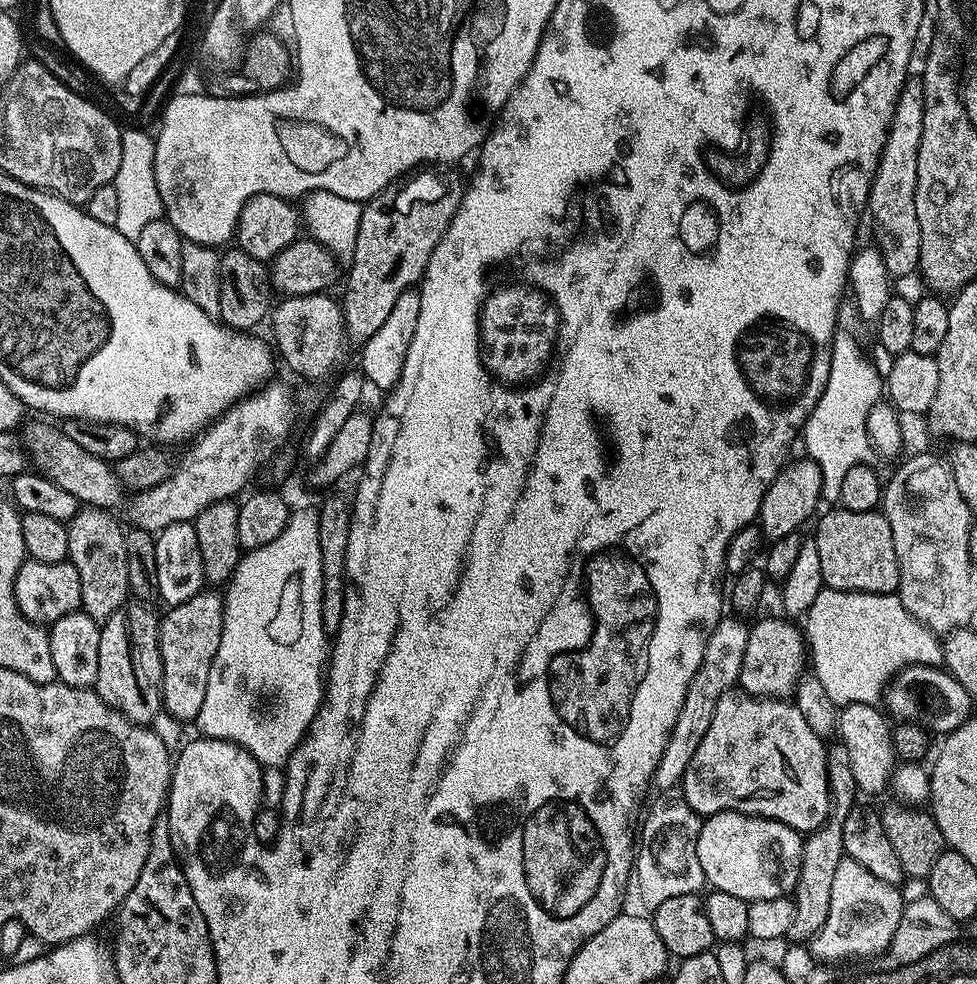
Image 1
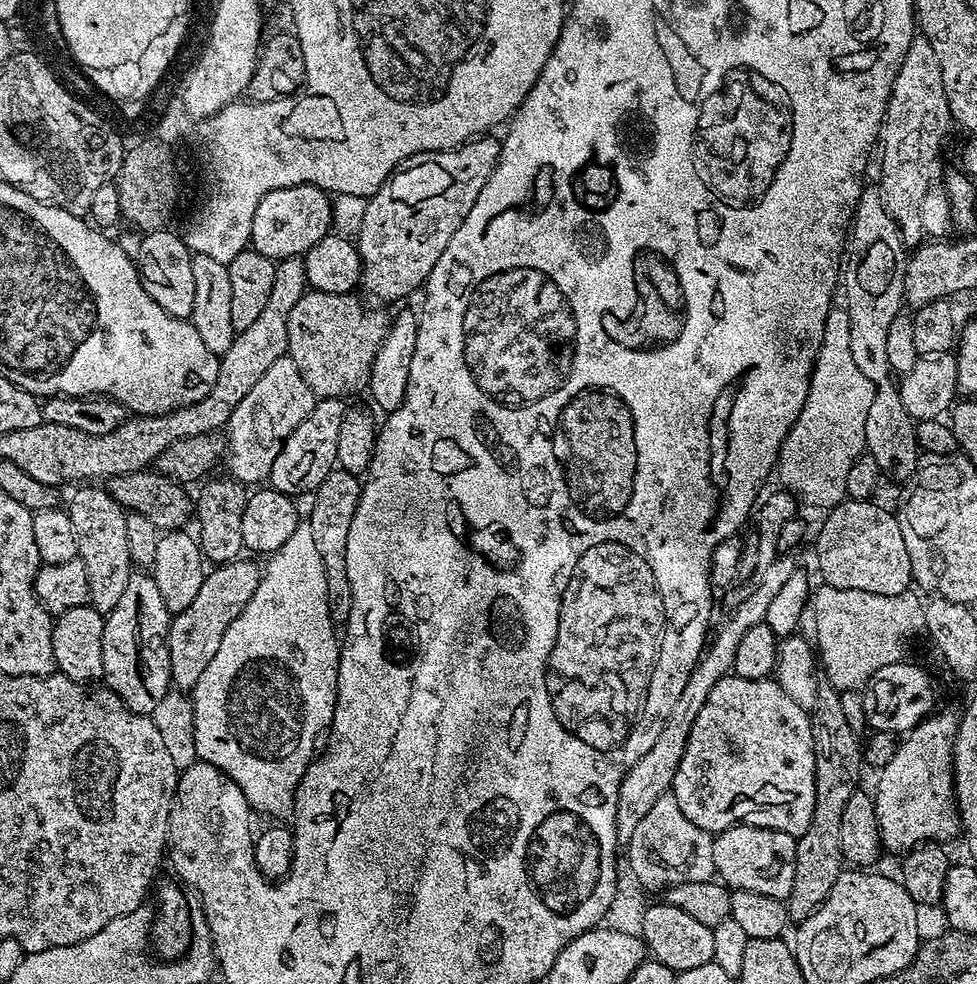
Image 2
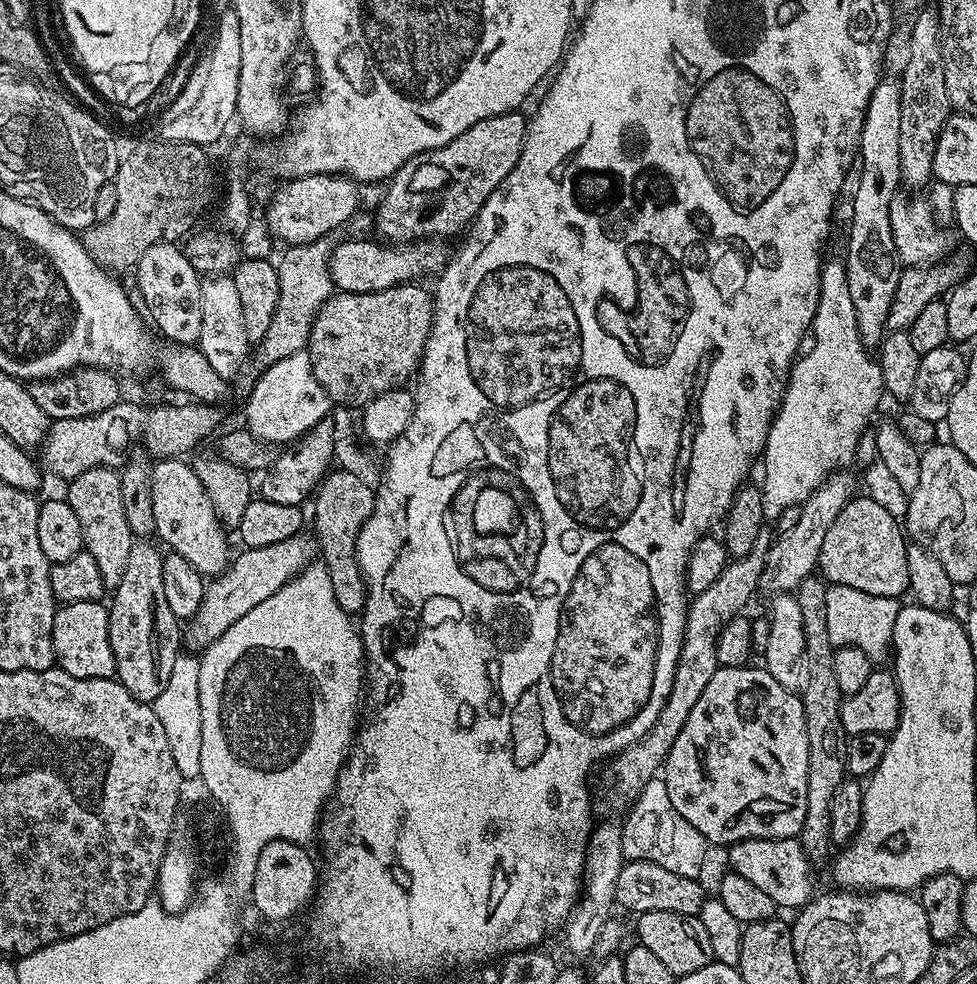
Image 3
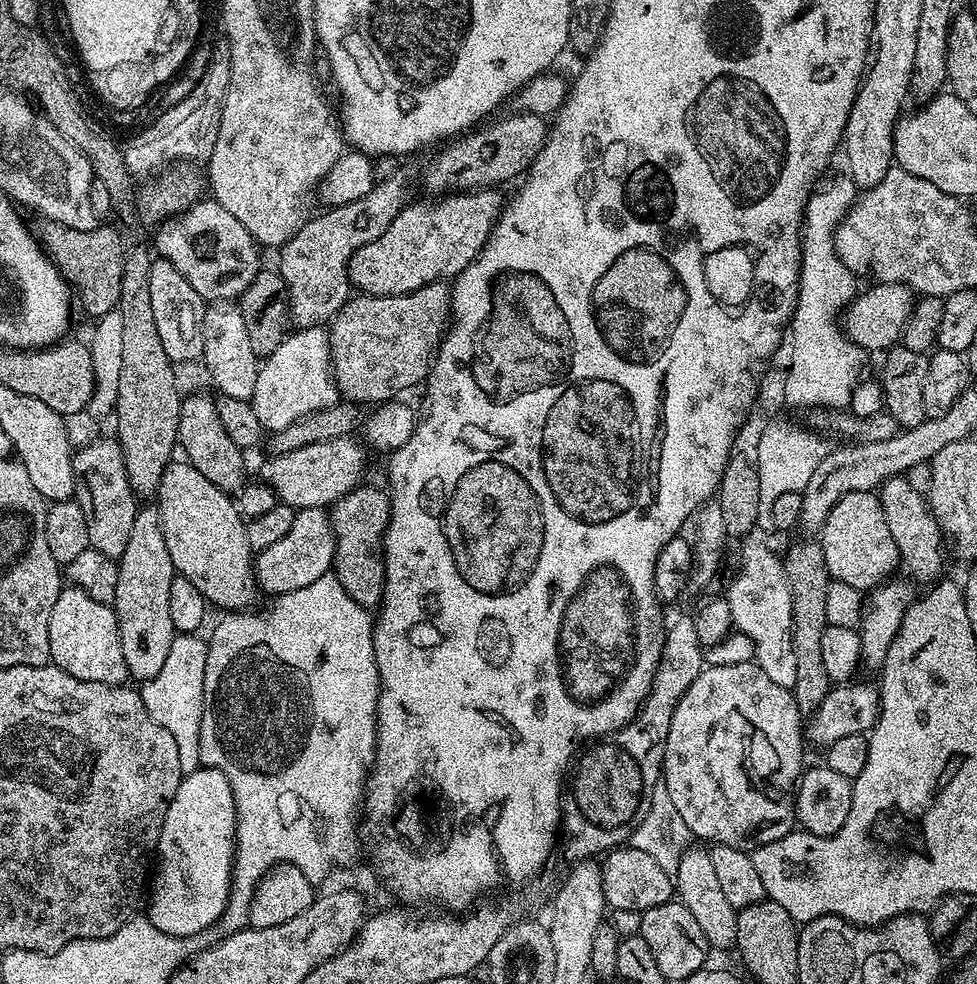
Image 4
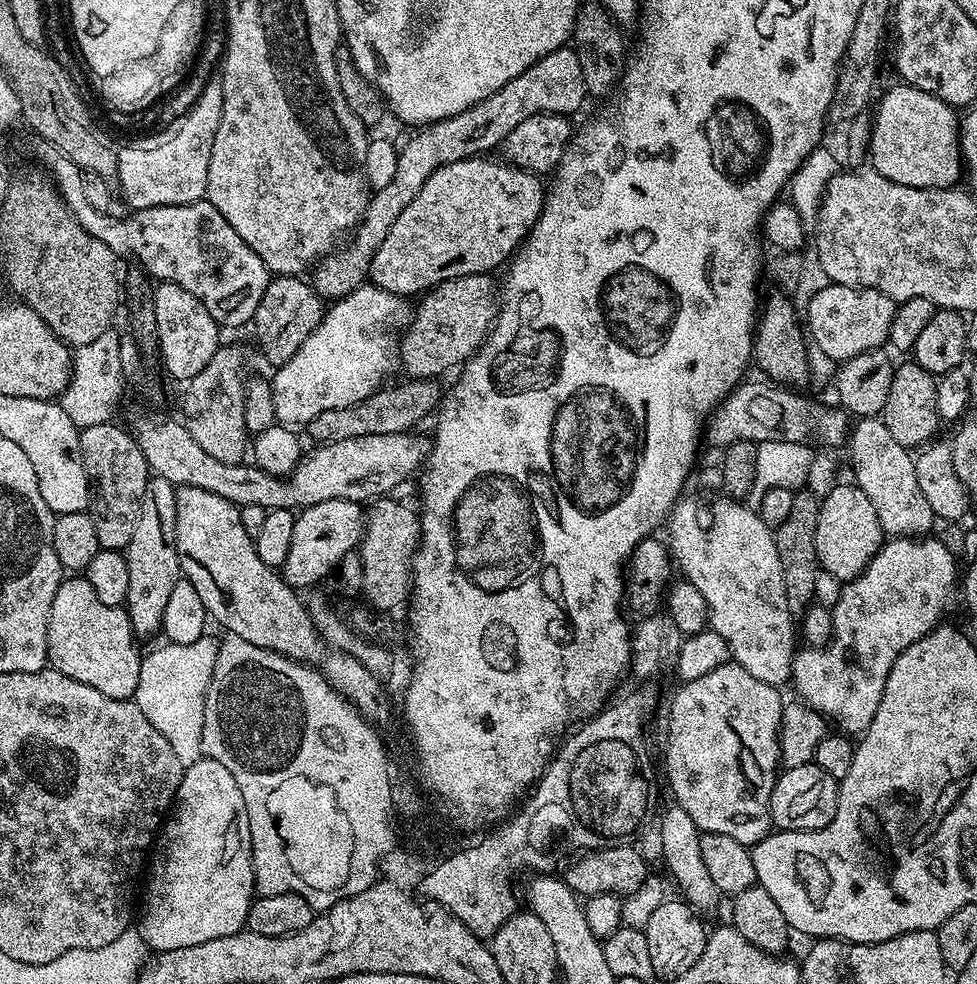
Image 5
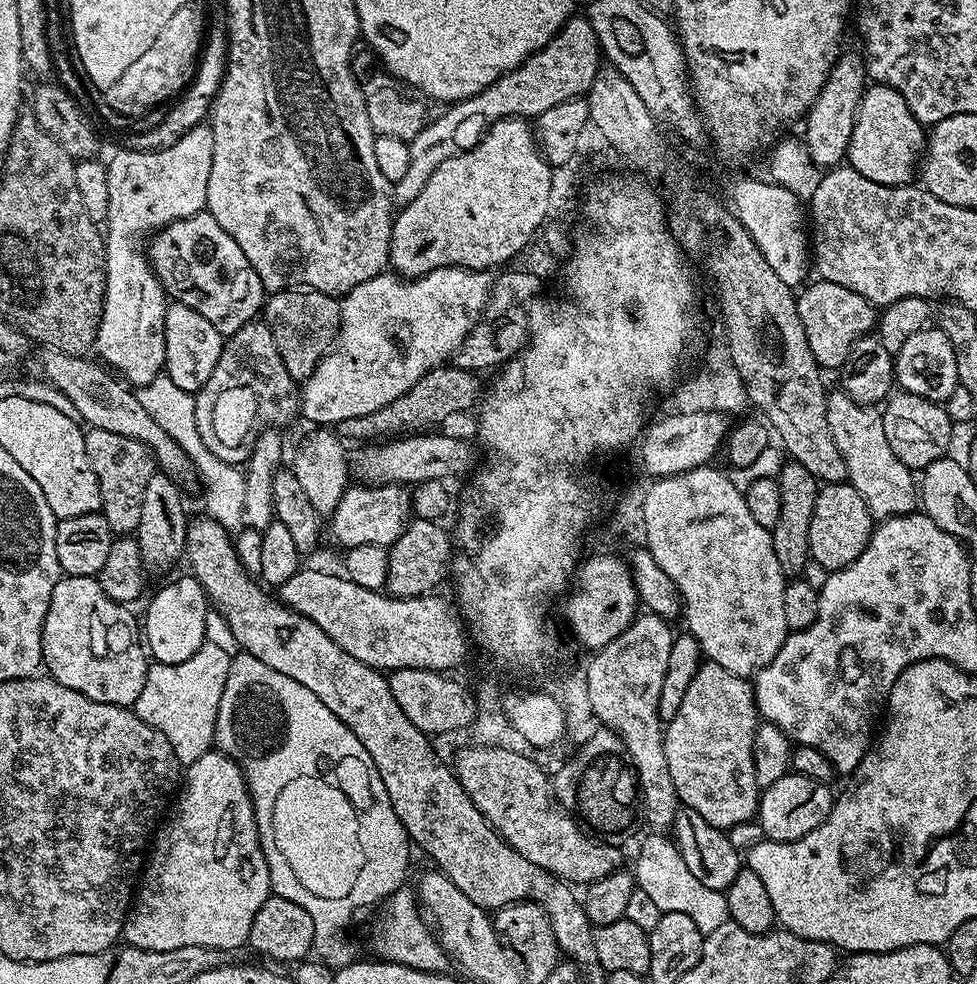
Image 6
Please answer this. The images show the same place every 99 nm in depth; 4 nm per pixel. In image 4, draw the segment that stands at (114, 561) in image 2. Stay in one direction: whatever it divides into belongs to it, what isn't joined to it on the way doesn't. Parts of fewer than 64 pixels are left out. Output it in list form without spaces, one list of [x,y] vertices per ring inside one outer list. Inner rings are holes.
[[[94,440],[85,448],[77,447],[72,458],[72,469],[76,479],[74,499],[82,506],[82,514],[86,514],[90,547],[119,558],[126,550],[126,542],[130,542],[130,530],[134,527],[138,511],[138,497],[130,486],[119,440]]]

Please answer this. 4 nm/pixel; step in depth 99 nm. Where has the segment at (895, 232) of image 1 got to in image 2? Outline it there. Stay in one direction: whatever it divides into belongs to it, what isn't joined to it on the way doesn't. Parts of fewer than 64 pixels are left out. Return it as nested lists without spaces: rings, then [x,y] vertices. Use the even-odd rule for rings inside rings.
[[[922,34],[913,35],[910,46],[898,66],[898,74],[892,83],[892,93],[884,111],[884,123],[880,125],[878,153],[880,152],[880,197],[882,206],[886,206],[886,214],[895,222],[900,230],[900,241],[906,246],[916,246],[925,239],[921,221],[921,205],[923,195],[933,183],[932,162],[940,150],[940,142],[950,125],[950,113],[946,102],[946,90],[942,86],[942,70],[938,67],[938,58],[930,42]]]

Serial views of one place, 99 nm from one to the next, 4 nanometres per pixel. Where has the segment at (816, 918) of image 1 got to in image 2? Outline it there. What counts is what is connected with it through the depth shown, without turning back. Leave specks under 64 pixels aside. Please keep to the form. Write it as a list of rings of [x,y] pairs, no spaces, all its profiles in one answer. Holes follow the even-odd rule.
[[[827,682],[821,683],[810,715],[814,738],[814,815],[810,818],[810,826],[806,826],[806,834],[796,837],[794,886],[790,886],[786,901],[788,919],[792,922],[810,918],[810,914],[824,905],[830,890],[834,890],[834,882],[838,882],[845,863],[842,846],[838,842],[842,810],[846,810],[846,802],[850,802],[852,795],[861,787],[862,740],[846,720],[840,692]]]

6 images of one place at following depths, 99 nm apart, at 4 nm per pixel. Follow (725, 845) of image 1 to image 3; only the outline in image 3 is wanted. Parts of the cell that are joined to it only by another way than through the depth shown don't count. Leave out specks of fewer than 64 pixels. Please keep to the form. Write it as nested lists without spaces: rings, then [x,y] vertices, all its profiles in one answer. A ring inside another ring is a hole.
[[[799,839],[743,840],[727,849],[731,871],[742,874],[754,882],[776,903],[777,909],[799,910],[813,899],[812,872],[808,855],[802,850]]]

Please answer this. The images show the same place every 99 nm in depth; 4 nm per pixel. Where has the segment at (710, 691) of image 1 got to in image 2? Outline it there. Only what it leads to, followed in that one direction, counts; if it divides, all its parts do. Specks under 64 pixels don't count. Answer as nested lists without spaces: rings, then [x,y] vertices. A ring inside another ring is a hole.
[[[792,554],[777,555],[776,559],[770,562],[770,566],[759,569],[754,580],[756,585],[737,602],[736,609],[721,622],[717,632],[715,629],[710,643],[701,652],[700,660],[694,666],[694,670],[686,682],[686,690],[682,690],[682,695],[679,696],[674,710],[670,710],[670,718],[666,718],[666,726],[662,726],[662,731],[654,741],[654,746],[650,746],[650,750],[646,750],[646,754],[642,754],[642,758],[638,762],[634,762],[634,766],[630,766],[626,778],[620,780],[618,810],[614,817],[614,833],[621,845],[626,846],[630,842],[634,829],[638,827],[638,822],[642,822],[642,818],[646,818],[650,806],[654,806],[654,802],[658,802],[658,798],[662,798],[662,794],[671,792],[674,774],[678,772],[678,762],[682,760],[682,754],[686,752],[686,742],[690,738],[694,718],[698,718],[698,710],[702,710],[706,698],[710,698],[710,690],[714,690],[714,686],[718,686],[721,678],[732,672],[734,654],[738,652],[738,645],[742,642],[746,630],[750,630],[750,626],[765,623],[770,602],[789,580],[790,574],[794,574],[798,568],[798,562],[794,557],[795,555]]]

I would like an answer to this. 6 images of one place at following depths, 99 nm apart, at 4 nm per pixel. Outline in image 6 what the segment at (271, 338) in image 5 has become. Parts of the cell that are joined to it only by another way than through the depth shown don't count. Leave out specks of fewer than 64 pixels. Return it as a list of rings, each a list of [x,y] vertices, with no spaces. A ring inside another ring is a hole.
[[[286,288],[282,292],[273,292],[264,301],[262,319],[268,325],[274,344],[281,355],[282,363],[290,378],[303,382],[310,378],[310,374],[320,364],[323,356],[327,356],[330,349],[337,343],[340,331],[340,300],[334,296],[327,296],[313,288]]]

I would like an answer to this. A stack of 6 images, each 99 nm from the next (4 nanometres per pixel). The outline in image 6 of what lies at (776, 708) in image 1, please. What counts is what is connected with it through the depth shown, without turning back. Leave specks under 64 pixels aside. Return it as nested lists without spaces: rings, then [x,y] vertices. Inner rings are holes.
[[[702,663],[678,714],[664,728],[664,749],[676,797],[683,807],[698,810],[710,826],[733,830],[757,815],[762,791],[756,781],[752,753],[757,727],[753,681],[730,674],[717,664]]]

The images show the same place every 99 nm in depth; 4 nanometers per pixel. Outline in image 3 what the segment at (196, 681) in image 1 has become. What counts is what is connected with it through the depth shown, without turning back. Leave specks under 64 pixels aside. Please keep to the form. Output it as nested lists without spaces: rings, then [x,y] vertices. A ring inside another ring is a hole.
[[[304,530],[296,536],[286,538],[286,542],[274,542],[274,546],[244,548],[237,556],[235,553],[228,569],[205,583],[202,604],[183,629],[183,647],[188,650],[208,648],[222,634],[226,634],[226,630],[230,630],[230,626],[234,626],[234,622],[238,622],[242,614],[250,614],[250,610],[254,610],[258,602],[266,602],[270,594],[280,590],[288,580],[294,579],[307,564],[313,563],[317,556],[318,545]]]

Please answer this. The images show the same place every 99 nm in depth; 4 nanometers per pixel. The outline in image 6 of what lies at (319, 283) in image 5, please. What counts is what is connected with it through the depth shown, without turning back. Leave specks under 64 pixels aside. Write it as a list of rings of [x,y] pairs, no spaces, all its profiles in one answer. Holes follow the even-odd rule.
[[[574,14],[565,20],[560,33],[542,50],[527,56],[524,63],[514,70],[502,74],[486,90],[474,94],[468,100],[457,100],[440,117],[429,119],[424,129],[408,141],[410,170],[394,185],[394,200],[403,206],[414,202],[422,194],[422,186],[430,182],[430,174],[460,152],[469,152],[487,136],[488,128],[509,116],[535,118],[541,116],[550,106],[583,97],[590,90],[598,70],[602,67],[602,53],[594,28],[584,14]]]

